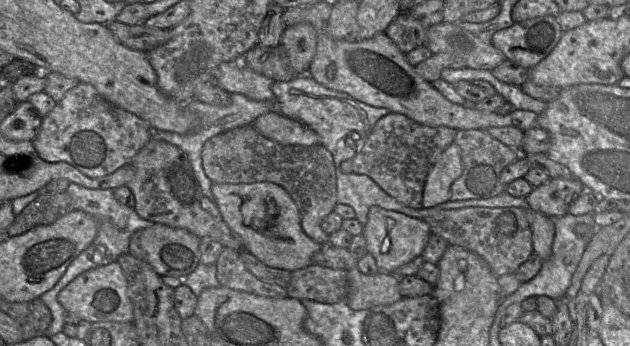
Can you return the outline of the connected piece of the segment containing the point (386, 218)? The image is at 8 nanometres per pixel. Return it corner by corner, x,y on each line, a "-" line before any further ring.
377,205
370,207
363,231
368,253
375,258
379,270
386,273
395,273
401,266
422,256
430,234
431,228
425,220
387,210

